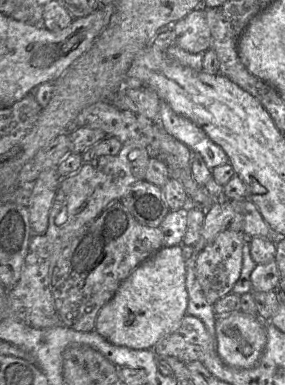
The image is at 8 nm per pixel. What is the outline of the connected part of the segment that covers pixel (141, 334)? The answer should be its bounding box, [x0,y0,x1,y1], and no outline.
[95,245,187,349]

